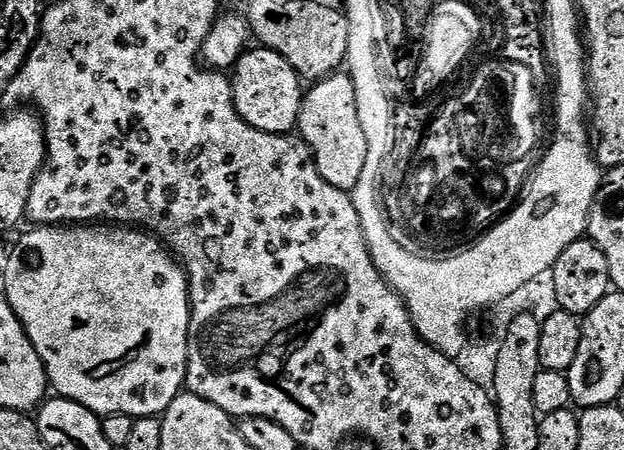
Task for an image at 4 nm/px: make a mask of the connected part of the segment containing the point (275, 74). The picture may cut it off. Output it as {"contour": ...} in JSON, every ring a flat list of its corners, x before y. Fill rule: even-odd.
{"contour":[[262,46,253,48,244,51,233,68,235,108,239,111,240,118,257,130,290,133,299,123,299,112,305,95,304,81,293,70,293,66,281,58,281,54]]}

